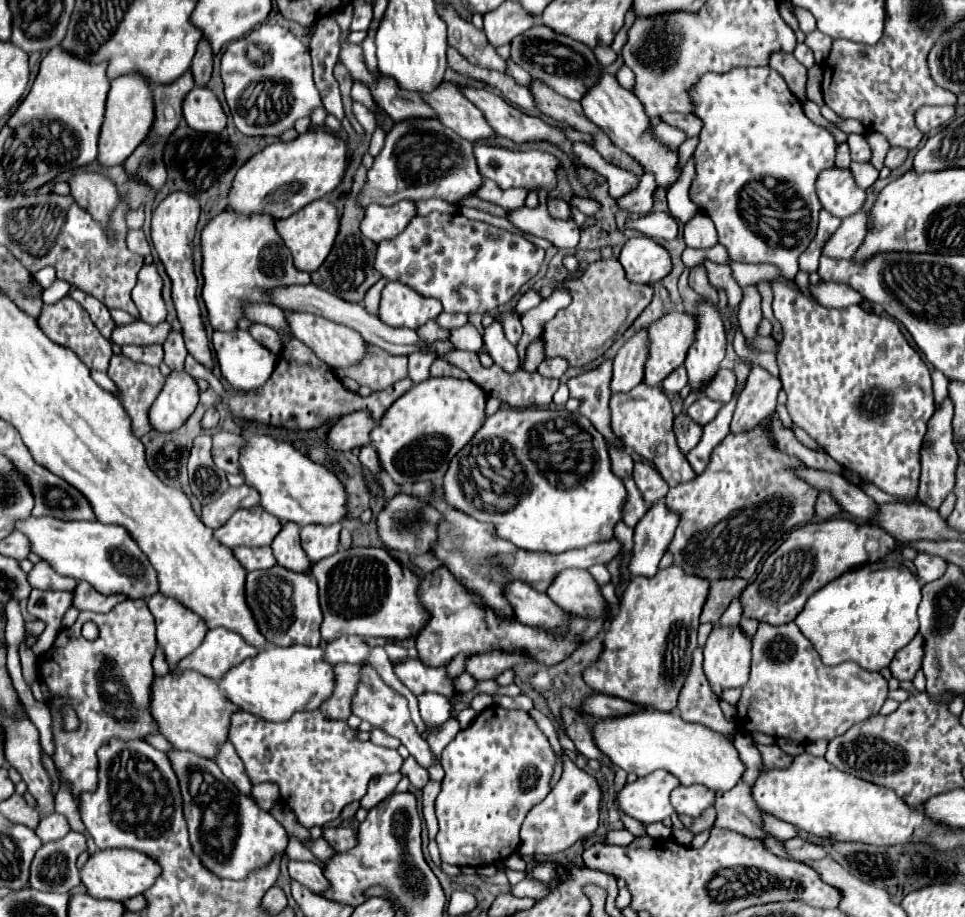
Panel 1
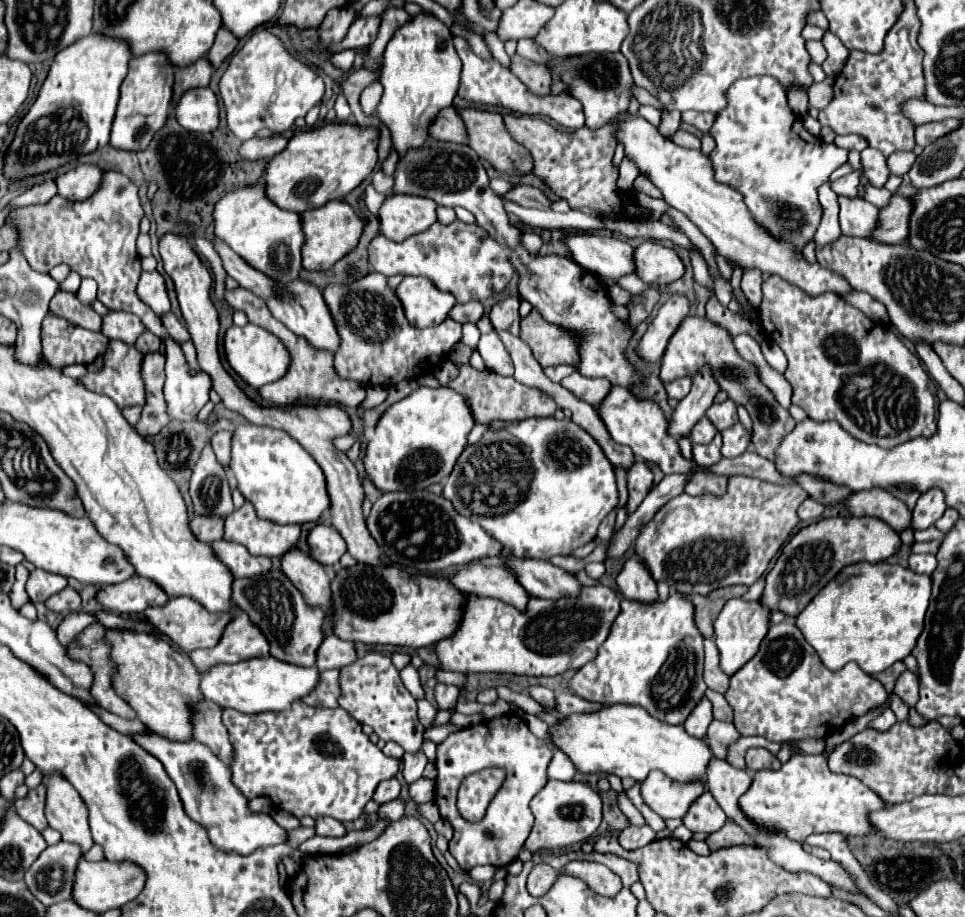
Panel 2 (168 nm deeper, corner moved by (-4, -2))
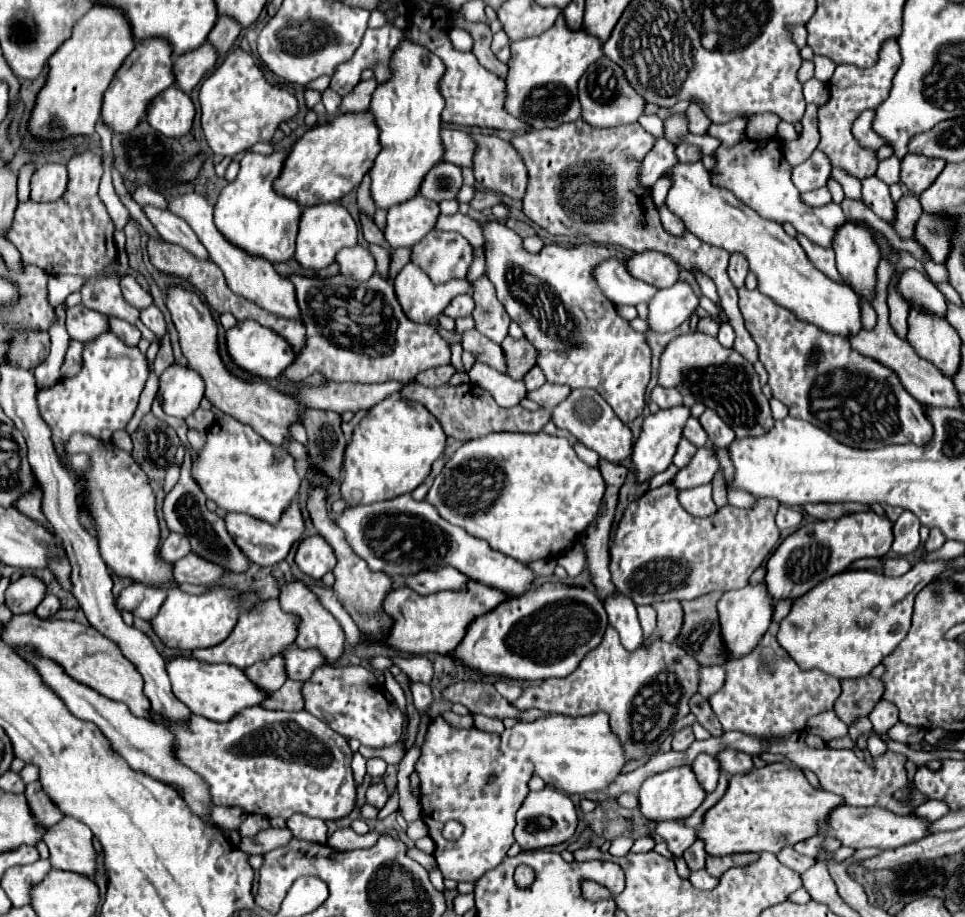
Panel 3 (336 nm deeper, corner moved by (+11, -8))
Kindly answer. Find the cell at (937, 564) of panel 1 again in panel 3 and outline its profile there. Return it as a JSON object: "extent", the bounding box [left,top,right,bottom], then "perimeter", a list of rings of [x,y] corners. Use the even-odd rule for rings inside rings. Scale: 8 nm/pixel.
{"extent":[883,557,911,577],"perimeter":[[[891,557],[891,559],[885,559],[883,563],[883,573],[891,577],[905,575],[909,569],[911,569],[911,563],[905,557]]]}

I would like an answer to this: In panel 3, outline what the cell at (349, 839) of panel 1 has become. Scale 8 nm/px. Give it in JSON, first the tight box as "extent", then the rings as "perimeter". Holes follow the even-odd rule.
{"extent":[287,815,327,843],"perimeter":[[[293,815],[287,819],[287,827],[291,829],[295,839],[309,843],[327,843],[327,825],[321,819],[313,819],[307,815]]]}

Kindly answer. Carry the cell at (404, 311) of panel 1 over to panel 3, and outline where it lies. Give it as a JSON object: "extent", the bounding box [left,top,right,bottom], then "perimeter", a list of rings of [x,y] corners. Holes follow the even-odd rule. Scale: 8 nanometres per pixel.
{"extent":[393,263,469,323],"perimeter":[[[407,263],[401,269],[393,285],[397,301],[413,323],[429,323],[433,317],[441,315],[455,295],[469,291],[469,283],[457,279],[445,285],[433,285],[427,273],[413,263]]]}

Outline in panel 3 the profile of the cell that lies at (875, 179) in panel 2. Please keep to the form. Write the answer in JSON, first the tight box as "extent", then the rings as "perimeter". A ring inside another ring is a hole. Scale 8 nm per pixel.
{"extent":[861,175,895,223],"perimeter":[[[871,175],[871,177],[865,177],[861,181],[863,189],[863,203],[877,215],[881,217],[883,221],[891,223],[893,221],[893,215],[895,215],[895,207],[893,207],[893,201],[889,197],[889,185],[883,183],[879,177]]]}

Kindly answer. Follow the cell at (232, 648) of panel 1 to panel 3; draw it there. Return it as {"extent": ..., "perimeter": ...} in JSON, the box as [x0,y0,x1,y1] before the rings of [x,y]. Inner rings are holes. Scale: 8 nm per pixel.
{"extent":[193,599,297,669],"perimeter":[[[269,599],[265,603],[259,603],[251,611],[243,611],[239,615],[237,627],[223,643],[209,649],[195,649],[193,657],[203,663],[231,663],[237,665],[239,669],[245,669],[257,661],[265,661],[271,655],[287,649],[295,641],[295,635],[297,635],[297,619],[289,613],[283,613],[279,601]]]}

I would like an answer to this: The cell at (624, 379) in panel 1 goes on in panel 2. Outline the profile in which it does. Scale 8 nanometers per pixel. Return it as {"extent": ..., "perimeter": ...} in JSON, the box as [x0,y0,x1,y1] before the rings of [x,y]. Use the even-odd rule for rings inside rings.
{"extent":[638,295,690,361],"perimeter":[[[672,295],[666,303],[660,305],[658,315],[650,323],[648,331],[644,333],[638,353],[648,361],[658,361],[670,341],[670,337],[676,333],[684,317],[690,315],[690,301],[686,295]]]}

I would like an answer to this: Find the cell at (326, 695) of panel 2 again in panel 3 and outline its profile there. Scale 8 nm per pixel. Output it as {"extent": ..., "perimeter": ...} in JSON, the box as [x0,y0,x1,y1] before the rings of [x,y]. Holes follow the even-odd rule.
{"extent":[261,679,305,711],"perimeter":[[[287,679],[281,689],[277,689],[271,697],[267,697],[261,707],[265,709],[281,709],[281,711],[301,711],[305,705],[301,695],[301,681]]]}

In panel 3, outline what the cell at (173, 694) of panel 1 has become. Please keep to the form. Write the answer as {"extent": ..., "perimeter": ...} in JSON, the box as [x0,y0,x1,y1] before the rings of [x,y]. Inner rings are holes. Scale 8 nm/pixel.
{"extent":[1,613,151,719],"perimeter":[[[33,613],[13,615],[13,619],[9,623],[5,623],[1,639],[5,643],[9,643],[11,647],[35,645],[39,655],[49,657],[55,663],[59,663],[65,669],[65,673],[71,675],[75,681],[95,689],[103,697],[125,703],[129,707],[129,711],[133,711],[133,715],[141,715],[141,717],[149,719],[151,705],[143,693],[145,681],[141,679],[141,673],[137,671],[137,667],[133,667],[129,663],[129,659],[125,659],[125,655],[121,655],[121,649],[117,647],[117,643],[113,643],[111,639],[105,639],[105,635],[99,635],[99,631],[95,627],[89,627],[89,625],[85,627],[77,621],[41,619]]]}

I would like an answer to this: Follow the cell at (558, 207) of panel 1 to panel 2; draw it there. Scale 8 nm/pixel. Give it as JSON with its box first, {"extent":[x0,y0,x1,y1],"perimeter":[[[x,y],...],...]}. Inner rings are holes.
{"extent":[502,185,550,209],"perimeter":[[[516,185],[508,193],[502,195],[506,201],[514,201],[520,207],[534,207],[534,209],[550,209],[550,201],[542,195],[540,189],[528,185]]]}

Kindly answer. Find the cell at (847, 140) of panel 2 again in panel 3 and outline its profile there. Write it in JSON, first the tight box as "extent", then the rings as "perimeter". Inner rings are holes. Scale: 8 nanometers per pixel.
{"extent":[793,149,831,193],"perimeter":[[[817,149],[807,161],[793,167],[793,183],[801,193],[807,193],[811,189],[823,187],[829,179],[829,173],[831,173],[829,157]]]}

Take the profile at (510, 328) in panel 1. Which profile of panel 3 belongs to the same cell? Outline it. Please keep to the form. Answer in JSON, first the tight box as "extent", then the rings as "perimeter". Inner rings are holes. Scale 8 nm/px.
{"extent":[471,275,511,343],"perimeter":[[[483,275],[479,281],[471,283],[471,289],[473,289],[473,301],[475,301],[475,309],[473,309],[475,329],[481,335],[489,337],[491,341],[501,343],[507,337],[511,319],[503,309],[503,305],[499,303],[493,283],[487,279],[487,275]]]}

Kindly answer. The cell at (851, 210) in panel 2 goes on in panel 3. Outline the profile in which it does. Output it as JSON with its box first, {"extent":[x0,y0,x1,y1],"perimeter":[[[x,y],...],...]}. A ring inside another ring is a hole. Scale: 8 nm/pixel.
{"extent":[833,221,879,301],"perimeter":[[[847,221],[833,237],[833,251],[837,269],[851,289],[863,299],[871,301],[875,295],[875,269],[879,263],[879,247],[865,227]]]}

